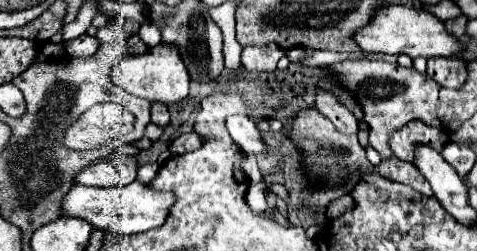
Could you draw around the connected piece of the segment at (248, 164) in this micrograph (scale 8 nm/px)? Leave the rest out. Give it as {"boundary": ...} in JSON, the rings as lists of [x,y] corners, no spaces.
{"boundary":[[[246,154],[242,159],[242,168],[246,175],[248,175],[248,184],[254,185],[262,180],[257,165],[257,160],[254,155]]]}

